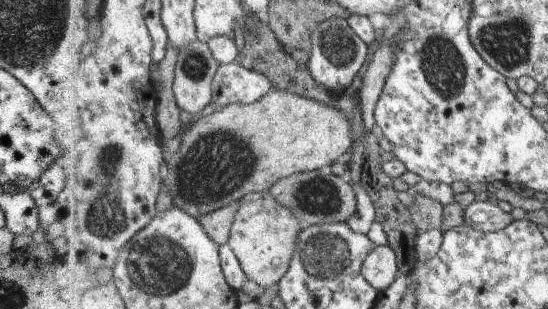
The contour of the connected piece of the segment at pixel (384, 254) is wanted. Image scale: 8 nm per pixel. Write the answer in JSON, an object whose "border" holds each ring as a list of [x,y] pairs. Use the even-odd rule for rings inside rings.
{"border":[[[390,245],[375,246],[363,265],[363,277],[380,293],[397,281],[399,273],[398,256]]]}

